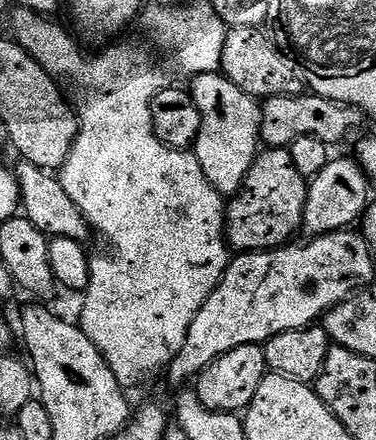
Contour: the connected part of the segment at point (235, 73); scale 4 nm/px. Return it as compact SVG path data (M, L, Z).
M253 26L227 29L224 42L221 73L226 75L240 92L248 92L248 96L259 100L276 96L292 96L303 93L304 79L298 66L284 51L279 50L275 39L265 29Z

